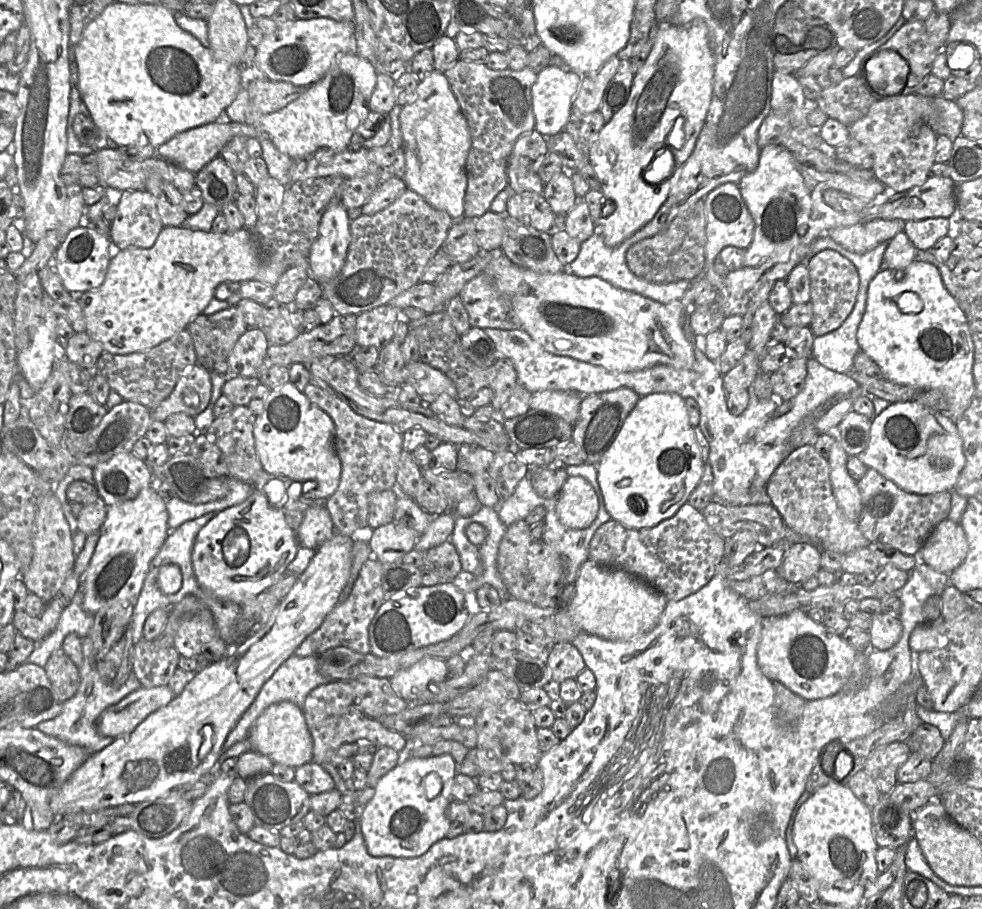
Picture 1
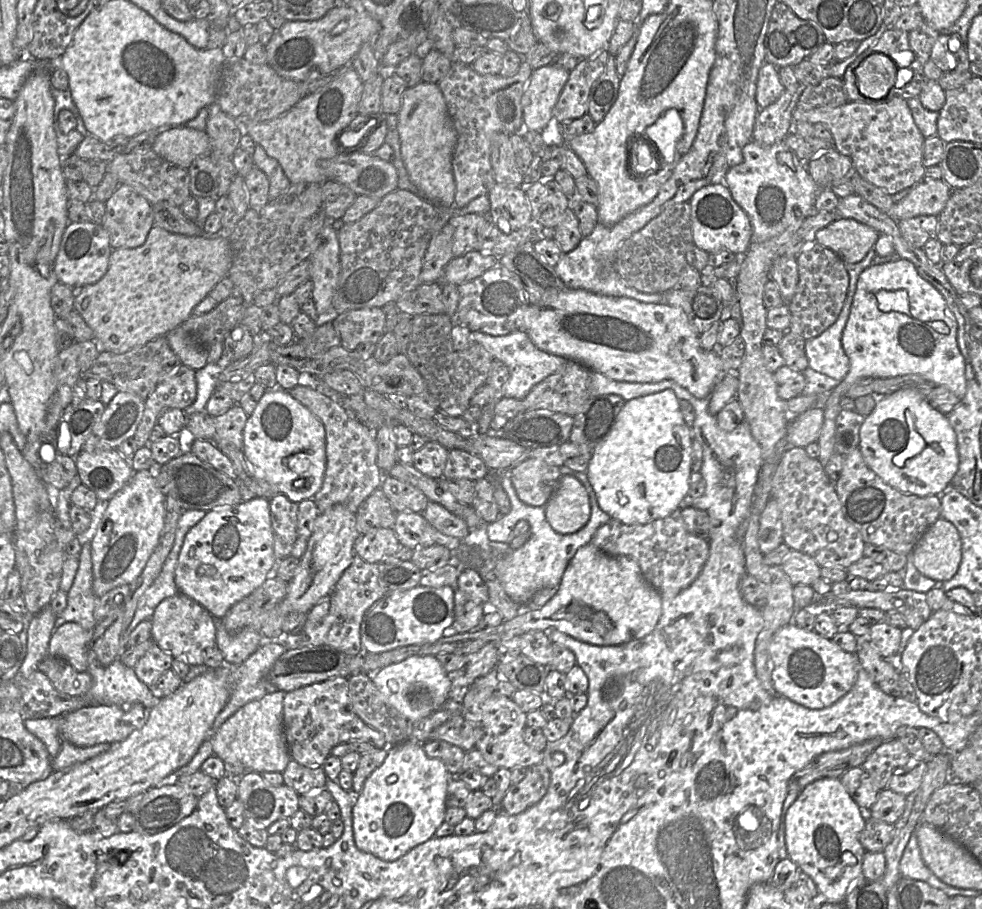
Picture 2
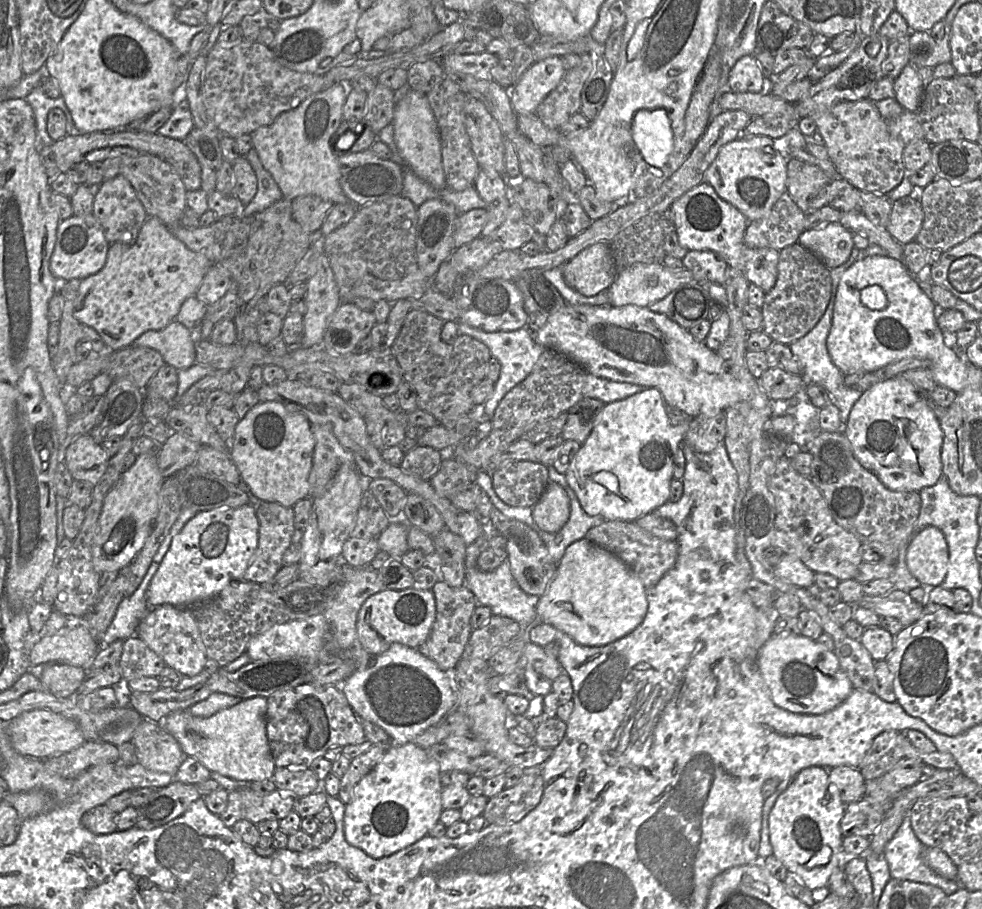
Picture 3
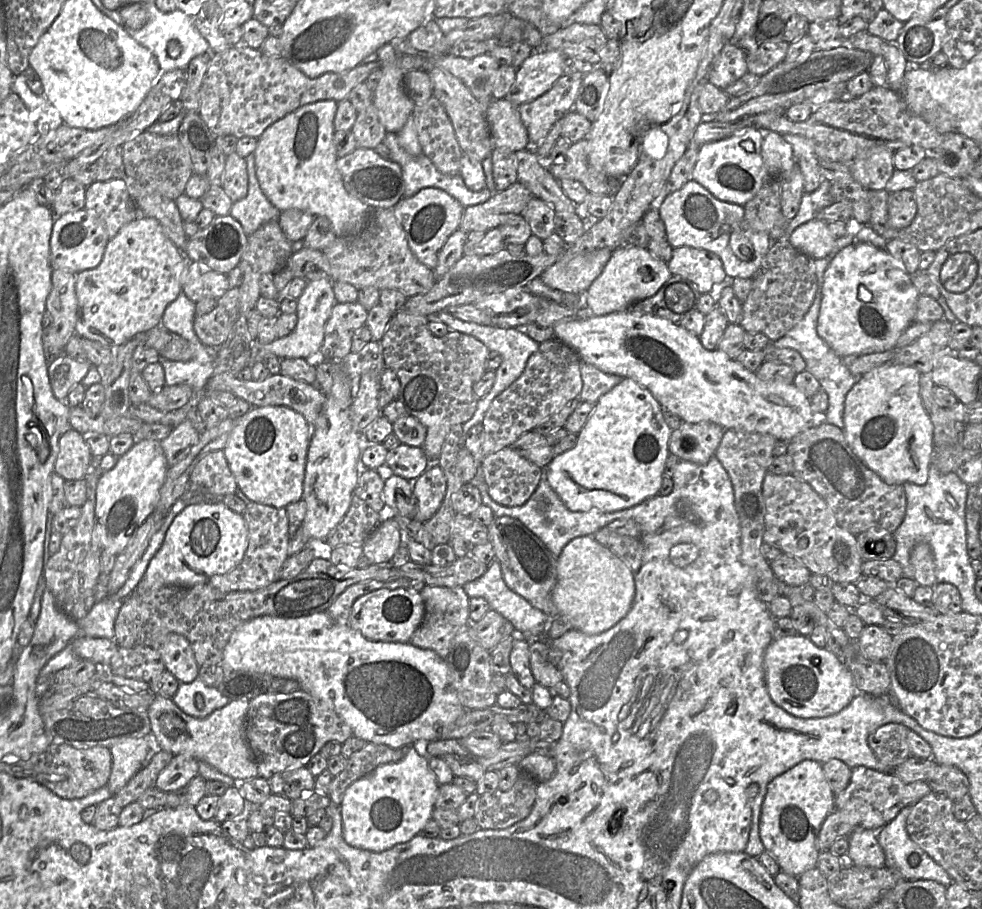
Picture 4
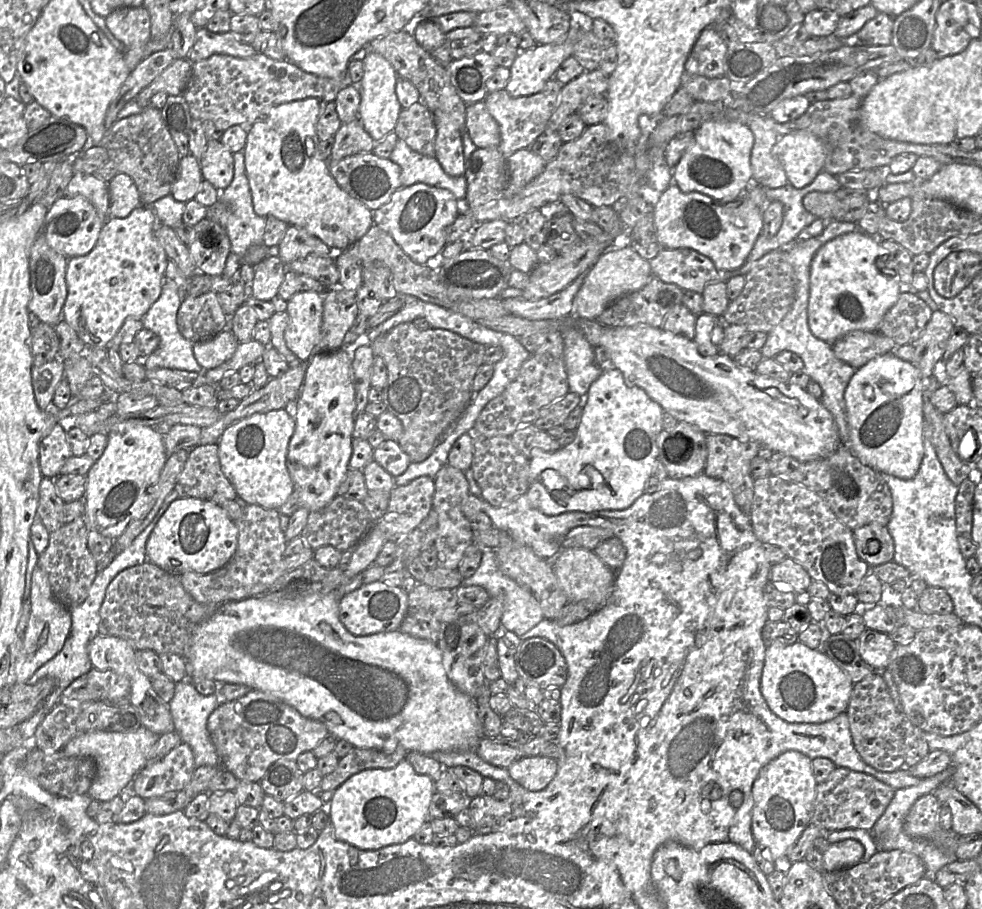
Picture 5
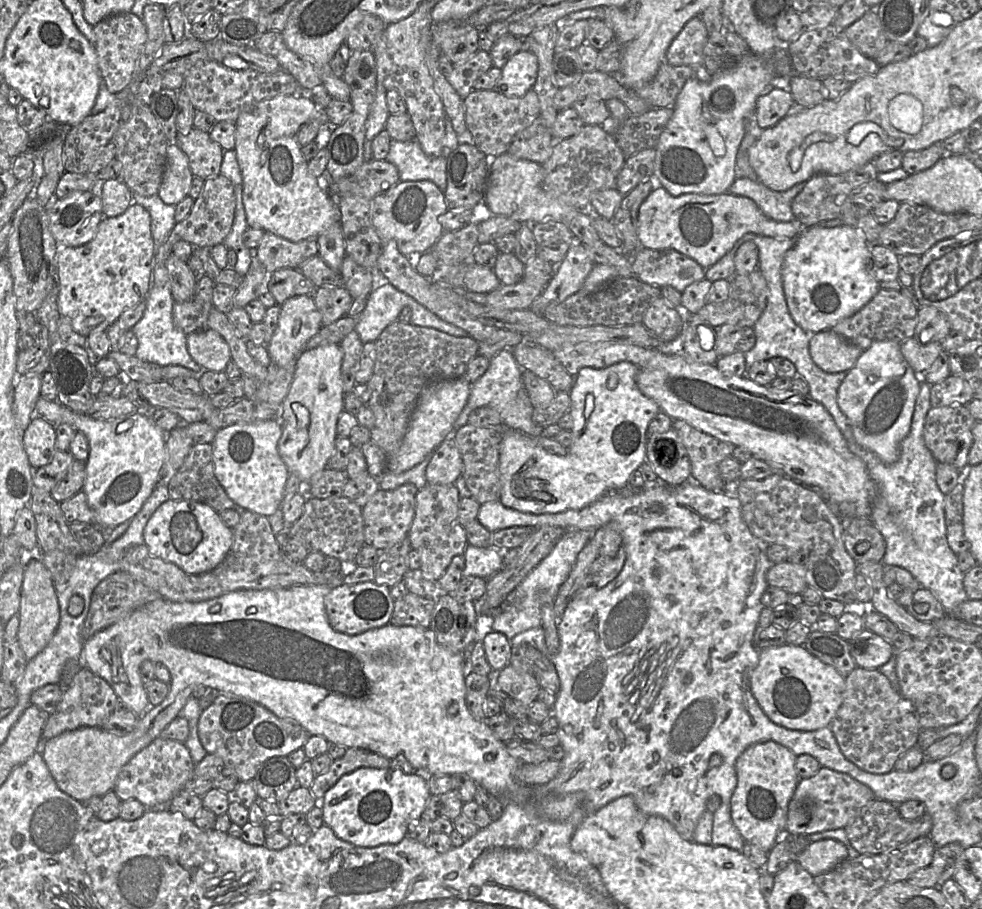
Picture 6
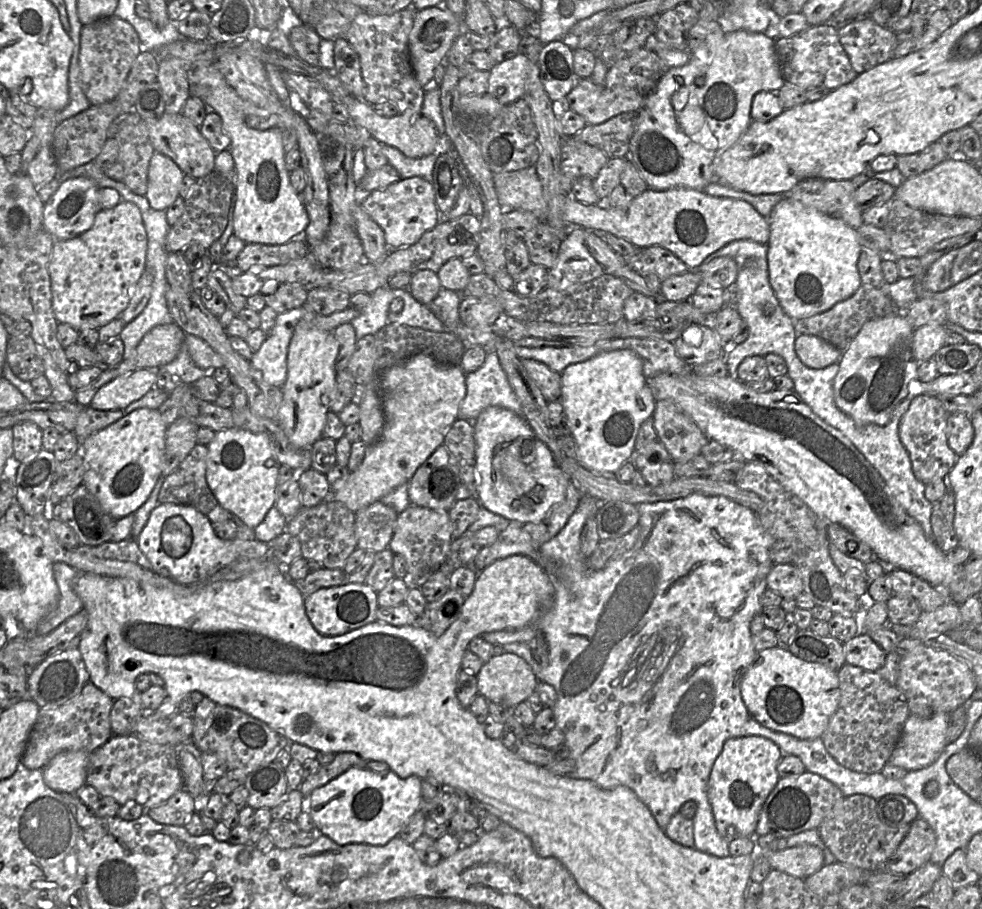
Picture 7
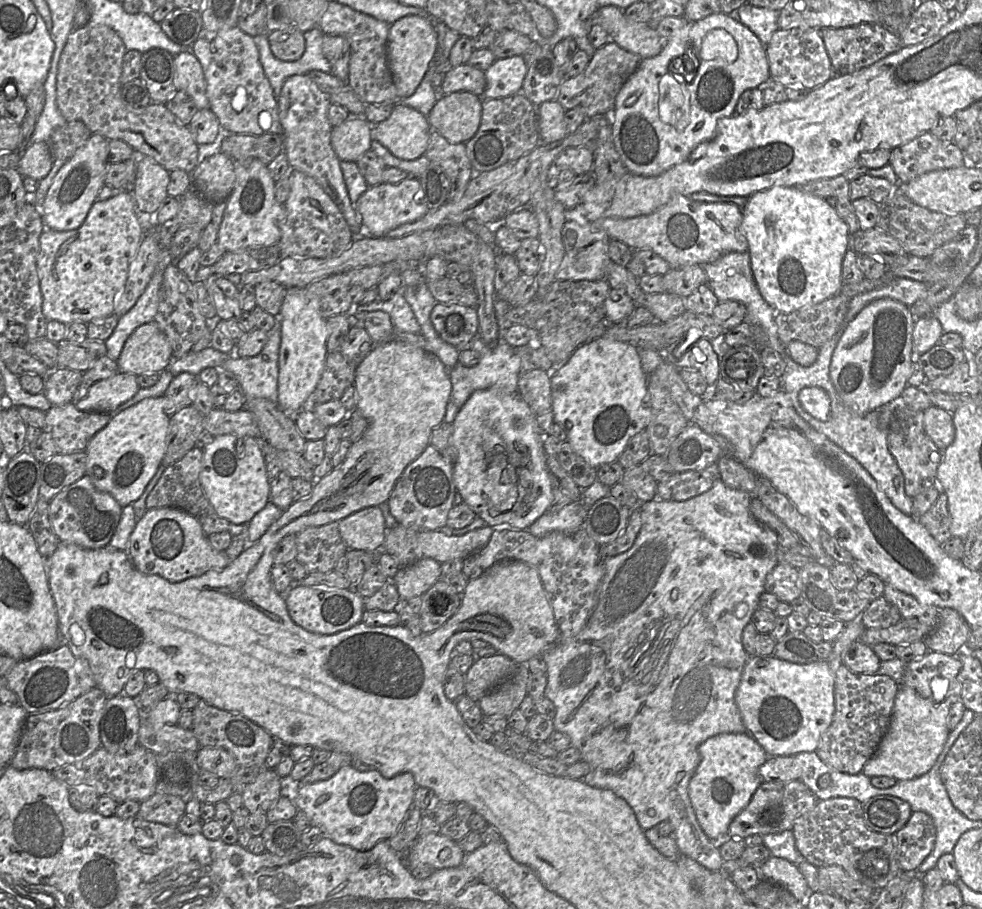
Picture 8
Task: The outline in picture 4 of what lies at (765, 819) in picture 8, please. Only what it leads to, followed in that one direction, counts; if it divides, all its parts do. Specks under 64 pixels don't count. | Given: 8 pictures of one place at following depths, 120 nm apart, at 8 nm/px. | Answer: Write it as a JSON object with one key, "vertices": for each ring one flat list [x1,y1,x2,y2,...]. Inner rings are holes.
{"vertices":[[854,767,848,786,835,796,835,811,856,814,858,828,878,831,903,808,916,804,930,792,932,788,928,781,906,784,894,775,894,771,884,773,867,767]]}

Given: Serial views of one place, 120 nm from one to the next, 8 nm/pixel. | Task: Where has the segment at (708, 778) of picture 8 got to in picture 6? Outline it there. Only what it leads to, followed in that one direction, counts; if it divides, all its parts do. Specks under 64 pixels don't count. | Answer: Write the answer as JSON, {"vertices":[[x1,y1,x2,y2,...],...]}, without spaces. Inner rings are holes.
{"vertices":[[765,741,749,746,735,763,737,784,730,798,732,822,745,842,750,842,766,852,784,835,788,805,800,780,795,770,796,757,787,747,775,741]]}

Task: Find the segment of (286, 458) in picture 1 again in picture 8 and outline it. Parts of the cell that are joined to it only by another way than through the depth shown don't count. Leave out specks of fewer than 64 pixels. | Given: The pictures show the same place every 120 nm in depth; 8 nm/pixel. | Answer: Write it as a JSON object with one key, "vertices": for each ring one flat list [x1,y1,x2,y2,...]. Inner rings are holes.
{"vertices":[[223,434,203,449,199,480,218,516,236,525,248,524,269,502,270,481,265,457,256,438]]}

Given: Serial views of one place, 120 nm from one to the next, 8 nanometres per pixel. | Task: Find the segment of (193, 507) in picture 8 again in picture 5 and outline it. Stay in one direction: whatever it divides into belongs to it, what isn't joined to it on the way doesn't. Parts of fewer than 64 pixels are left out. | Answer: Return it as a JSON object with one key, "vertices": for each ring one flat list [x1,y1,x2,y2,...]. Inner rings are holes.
{"vertices":[[217,444,197,445,189,450,174,491,180,498,196,498,219,505,238,497,221,470]]}

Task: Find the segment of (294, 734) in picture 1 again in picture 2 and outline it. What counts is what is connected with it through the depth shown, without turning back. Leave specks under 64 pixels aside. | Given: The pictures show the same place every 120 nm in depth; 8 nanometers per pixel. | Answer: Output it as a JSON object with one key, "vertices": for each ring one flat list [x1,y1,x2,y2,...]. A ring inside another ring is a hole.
{"vertices":[[274,691,252,701,231,716,219,730,208,737,214,755,227,765,238,764,257,773,283,773,291,761,283,733,283,699,286,693]]}

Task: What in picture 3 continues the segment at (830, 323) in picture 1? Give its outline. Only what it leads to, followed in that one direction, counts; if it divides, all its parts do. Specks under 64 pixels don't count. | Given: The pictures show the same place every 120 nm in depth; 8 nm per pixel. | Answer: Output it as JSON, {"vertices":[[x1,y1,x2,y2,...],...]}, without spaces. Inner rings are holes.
{"vertices":[[799,242,779,250,777,280,761,307,762,329,774,340,790,345,805,336,825,313,831,297,830,269]]}

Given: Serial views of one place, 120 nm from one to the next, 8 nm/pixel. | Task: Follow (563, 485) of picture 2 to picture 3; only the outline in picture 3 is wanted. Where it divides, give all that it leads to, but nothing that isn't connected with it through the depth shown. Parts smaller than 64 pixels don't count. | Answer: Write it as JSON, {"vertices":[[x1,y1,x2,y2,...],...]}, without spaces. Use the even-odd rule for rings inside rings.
{"vertices":[[549,482,539,501,533,506,537,525,547,532,558,532,570,517,570,499,564,488]]}

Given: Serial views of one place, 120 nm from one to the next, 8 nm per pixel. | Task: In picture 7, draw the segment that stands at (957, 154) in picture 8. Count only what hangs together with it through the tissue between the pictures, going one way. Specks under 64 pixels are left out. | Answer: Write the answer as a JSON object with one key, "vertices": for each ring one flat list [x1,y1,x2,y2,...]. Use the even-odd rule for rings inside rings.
{"vertices":[[939,141,933,142,922,151,897,156,896,168,906,178,931,170,950,158]]}

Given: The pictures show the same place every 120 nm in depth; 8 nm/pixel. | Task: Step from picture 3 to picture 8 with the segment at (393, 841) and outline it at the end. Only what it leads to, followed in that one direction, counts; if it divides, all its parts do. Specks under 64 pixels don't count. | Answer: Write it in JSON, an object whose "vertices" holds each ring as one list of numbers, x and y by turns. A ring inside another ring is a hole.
{"vertices":[[349,765,327,780,297,786,294,803,323,831,324,838,364,851,396,833,413,807,416,787,414,776,408,772,385,778,377,770,357,771]]}

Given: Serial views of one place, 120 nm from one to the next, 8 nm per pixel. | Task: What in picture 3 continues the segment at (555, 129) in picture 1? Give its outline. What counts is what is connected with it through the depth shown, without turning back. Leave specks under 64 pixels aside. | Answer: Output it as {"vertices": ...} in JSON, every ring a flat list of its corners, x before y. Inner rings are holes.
{"vertices":[[560,56,534,62,510,89,515,112,535,114,543,99,559,85,565,72]]}

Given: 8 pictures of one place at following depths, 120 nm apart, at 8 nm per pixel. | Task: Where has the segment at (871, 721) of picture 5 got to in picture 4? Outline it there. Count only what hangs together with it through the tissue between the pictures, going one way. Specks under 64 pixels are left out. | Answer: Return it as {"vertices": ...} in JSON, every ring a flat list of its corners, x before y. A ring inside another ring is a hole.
{"vertices":[[888,723,870,734,868,744,882,764,896,768,911,756,908,731,903,724]]}

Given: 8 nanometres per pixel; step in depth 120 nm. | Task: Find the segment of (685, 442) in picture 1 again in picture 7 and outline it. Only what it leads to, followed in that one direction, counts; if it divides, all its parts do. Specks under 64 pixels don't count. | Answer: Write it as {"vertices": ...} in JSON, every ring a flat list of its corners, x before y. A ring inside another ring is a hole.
{"vertices":[[629,349,600,353,586,361,568,365,561,372,559,400,576,444,577,461,591,472,607,478,614,478,614,472,632,457,638,430,644,421,652,417,656,404,642,370,642,360],[491,406,484,409,473,421,473,428,478,487,476,496,471,497,476,497,482,507,510,521,522,524,536,523,565,499,567,487,570,484,569,478,558,466,547,446,531,430,522,415,502,407]]}

